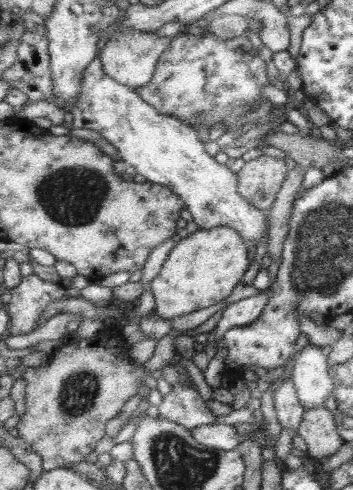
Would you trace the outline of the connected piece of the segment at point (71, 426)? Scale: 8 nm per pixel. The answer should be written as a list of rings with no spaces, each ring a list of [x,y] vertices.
[[[105,327],[90,339],[80,339],[62,347],[52,354],[49,365],[28,367],[21,377],[26,381],[25,408],[17,423],[20,438],[26,440],[32,450],[40,454],[44,471],[70,469],[73,463],[82,462],[93,451],[98,440],[105,435],[106,422],[118,416],[122,406],[138,394],[143,380],[149,372],[144,364],[138,365],[130,359],[129,346],[124,343],[121,330]]]

